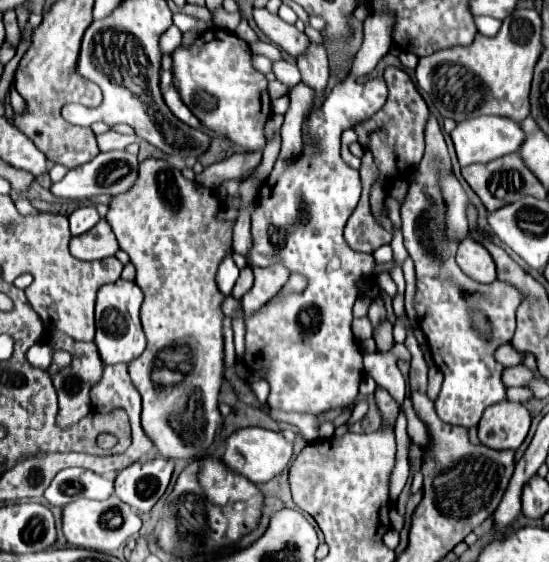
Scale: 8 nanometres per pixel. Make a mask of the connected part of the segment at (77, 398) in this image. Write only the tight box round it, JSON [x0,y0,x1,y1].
[46,331,104,427]

